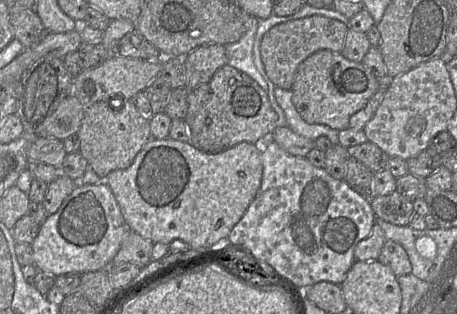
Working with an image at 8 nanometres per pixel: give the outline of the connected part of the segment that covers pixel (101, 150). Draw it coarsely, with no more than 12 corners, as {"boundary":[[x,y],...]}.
{"boundary":[[131,99],[86,107],[79,153],[102,179],[152,138]]}

